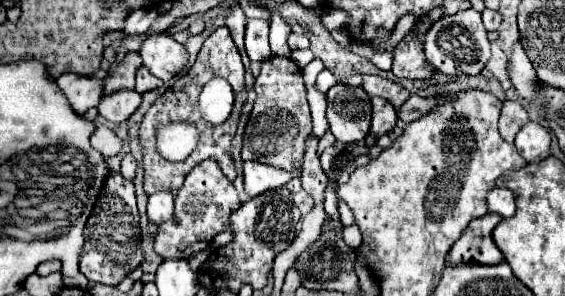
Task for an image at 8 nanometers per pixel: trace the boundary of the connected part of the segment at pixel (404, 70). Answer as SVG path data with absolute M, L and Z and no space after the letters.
M409 34L409 50L403 54L393 54L393 68L391 72L397 78L409 78L409 80L433 80L435 68L427 62L423 52L423 36Z

